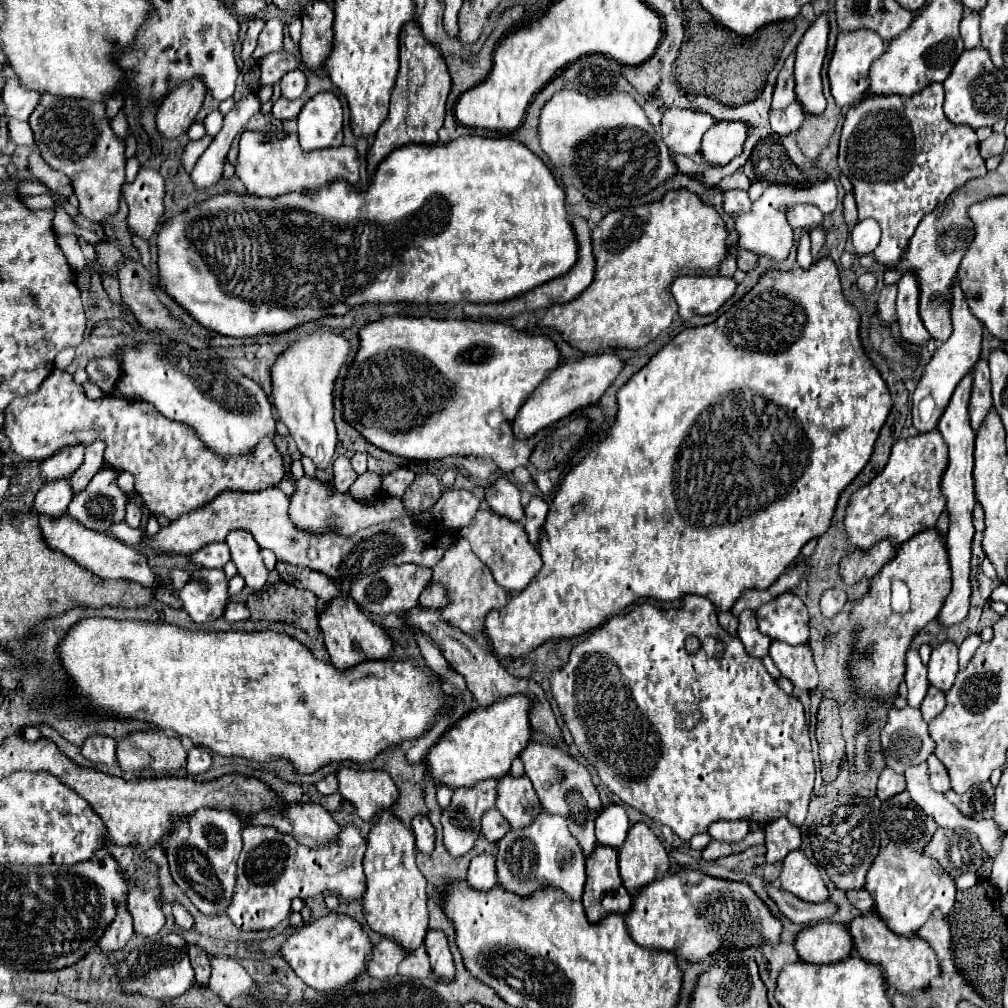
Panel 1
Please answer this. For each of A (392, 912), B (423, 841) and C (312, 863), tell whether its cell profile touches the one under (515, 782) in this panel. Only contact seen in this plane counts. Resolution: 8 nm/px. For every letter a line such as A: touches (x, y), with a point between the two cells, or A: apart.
A: apart
B: apart
C: apart

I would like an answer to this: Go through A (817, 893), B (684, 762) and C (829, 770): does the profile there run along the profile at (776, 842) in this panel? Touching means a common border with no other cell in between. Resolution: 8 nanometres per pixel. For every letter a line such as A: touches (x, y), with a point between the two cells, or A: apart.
A: touches (789, 853)
B: touches (787, 819)
C: apart

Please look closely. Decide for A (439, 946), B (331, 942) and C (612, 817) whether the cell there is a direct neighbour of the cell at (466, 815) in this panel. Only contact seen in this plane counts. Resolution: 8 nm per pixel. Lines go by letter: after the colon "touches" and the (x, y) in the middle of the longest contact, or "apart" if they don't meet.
A: apart
B: apart
C: apart

